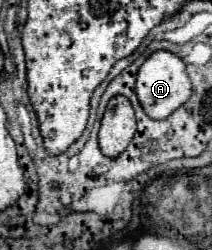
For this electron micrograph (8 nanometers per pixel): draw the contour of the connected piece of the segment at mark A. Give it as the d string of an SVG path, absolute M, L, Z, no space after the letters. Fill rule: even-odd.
M158 50L154 52L138 70L136 78L136 96L144 112L154 120L164 120L170 116L176 108L180 108L192 94L192 84L186 74L186 64L182 58L178 58L172 52Z

